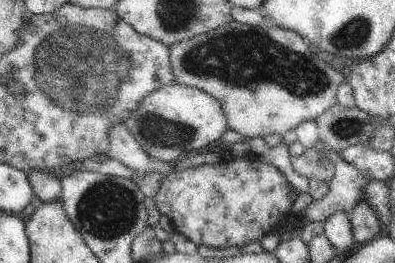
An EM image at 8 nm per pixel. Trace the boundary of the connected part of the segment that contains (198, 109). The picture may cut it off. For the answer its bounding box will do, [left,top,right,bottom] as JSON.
[124,82,228,163]

